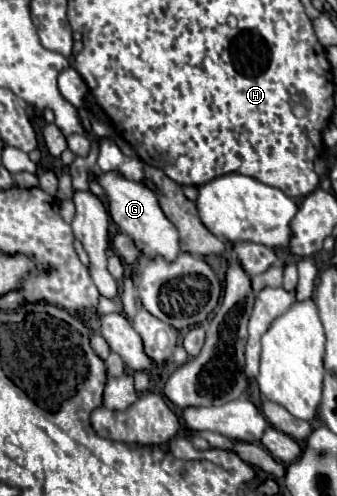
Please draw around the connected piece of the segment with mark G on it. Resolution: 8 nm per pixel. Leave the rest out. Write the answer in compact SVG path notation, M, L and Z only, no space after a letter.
M100 173L98 175L98 183L102 185L102 189L106 191L108 197L108 211L112 215L112 219L118 223L118 227L132 237L136 249L140 251L142 259L156 259L162 257L166 261L174 261L180 253L180 245L178 245L178 231L176 227L166 219L166 215L162 213L156 195L146 189L142 183L132 183L128 179L124 179L118 173Z

